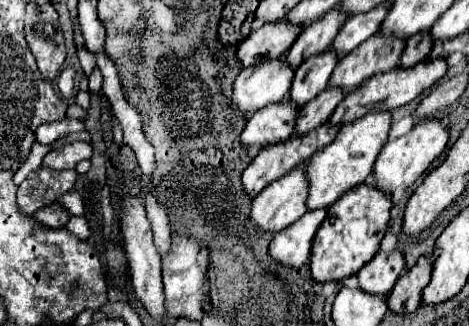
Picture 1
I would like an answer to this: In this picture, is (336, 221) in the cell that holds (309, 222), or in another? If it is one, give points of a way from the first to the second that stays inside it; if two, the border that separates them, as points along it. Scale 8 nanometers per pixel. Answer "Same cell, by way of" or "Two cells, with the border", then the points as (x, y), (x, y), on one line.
Two cells, with the border (309, 262), (314, 237), (322, 221), (327, 217), (328, 210)

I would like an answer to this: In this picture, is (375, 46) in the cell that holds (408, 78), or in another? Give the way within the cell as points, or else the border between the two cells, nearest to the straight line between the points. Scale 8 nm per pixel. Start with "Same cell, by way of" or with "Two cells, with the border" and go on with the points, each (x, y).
Two cells, with the border (345, 96), (352, 94), (352, 91), (357, 91), (358, 87), (364, 84), (364, 81), (376, 75), (393, 71), (398, 66)

